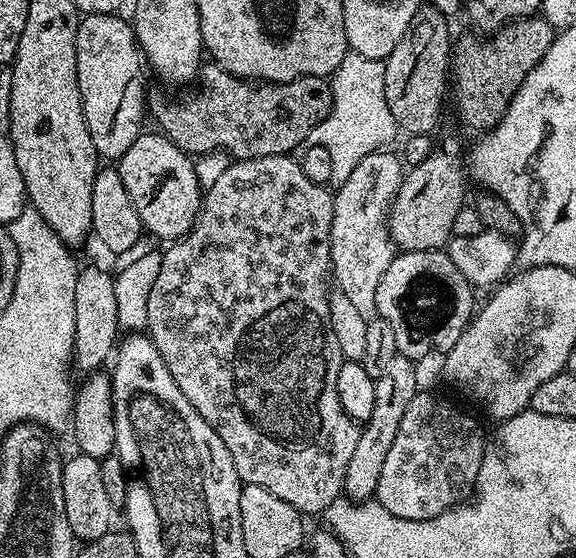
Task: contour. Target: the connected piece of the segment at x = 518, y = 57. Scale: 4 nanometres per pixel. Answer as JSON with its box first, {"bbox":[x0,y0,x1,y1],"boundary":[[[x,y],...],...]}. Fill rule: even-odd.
{"bbox":[452,16,556,132],"boundary":[[[540,16],[519,18],[516,22],[508,22],[505,26],[493,31],[492,36],[478,36],[482,38],[457,39],[452,50],[452,98],[458,105],[458,118],[466,126],[474,130],[489,132],[502,121],[506,114],[508,104],[514,98],[514,93],[520,88],[520,84],[540,64],[540,60],[548,52],[548,48],[554,43],[556,31]]]}

